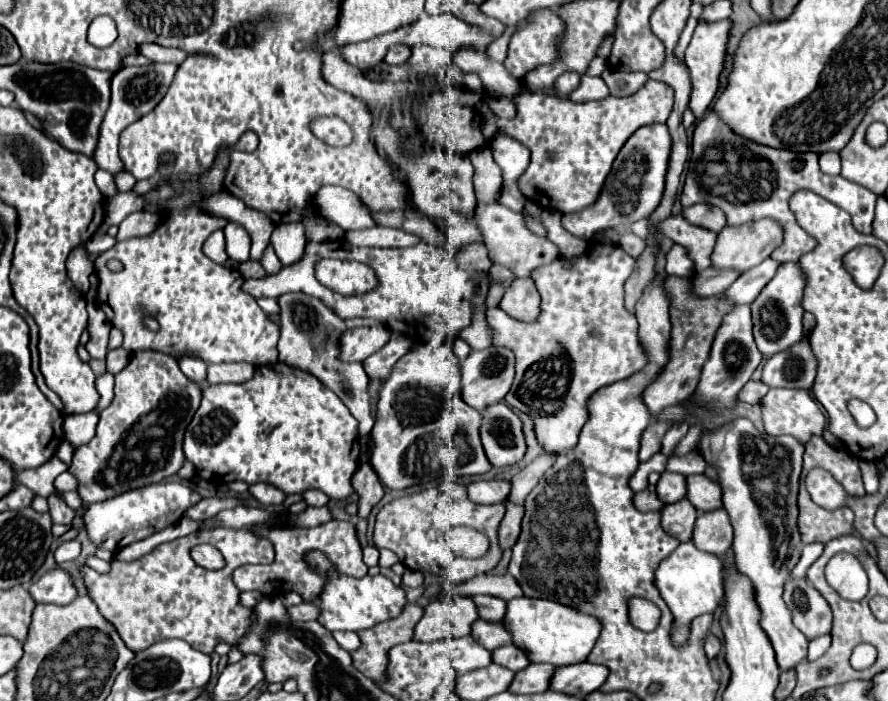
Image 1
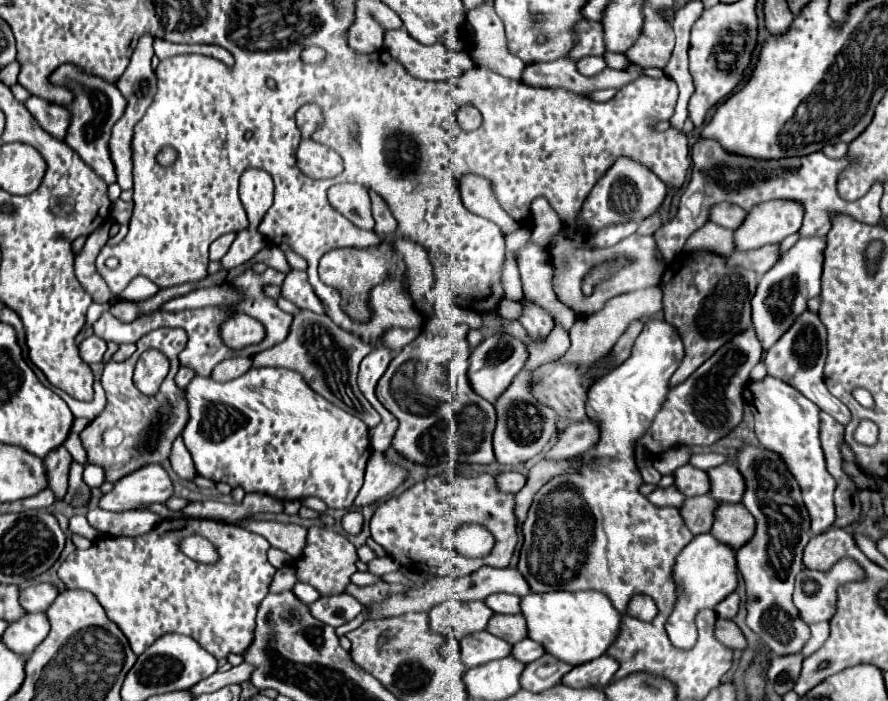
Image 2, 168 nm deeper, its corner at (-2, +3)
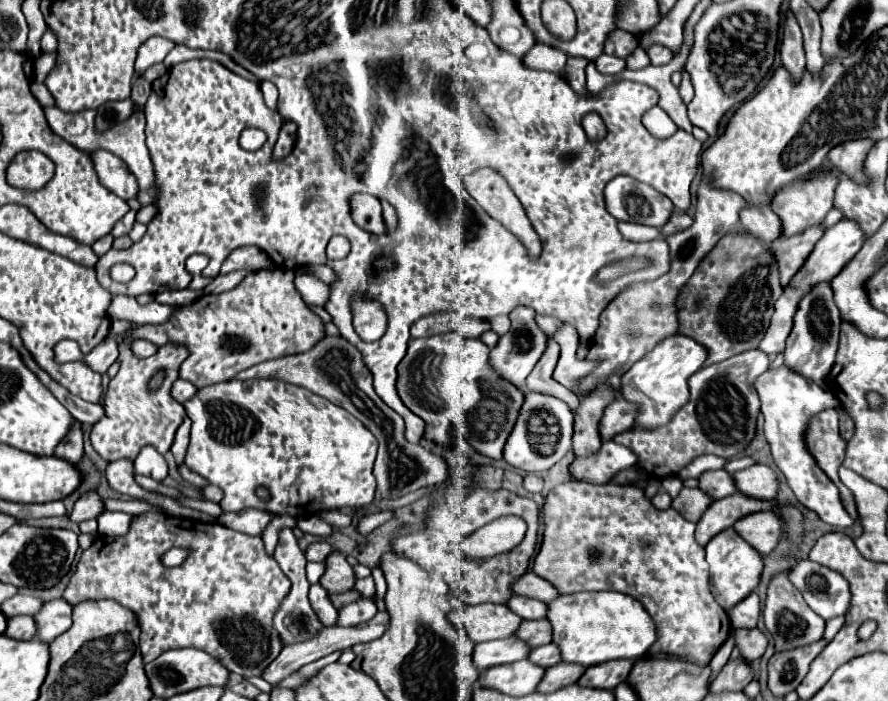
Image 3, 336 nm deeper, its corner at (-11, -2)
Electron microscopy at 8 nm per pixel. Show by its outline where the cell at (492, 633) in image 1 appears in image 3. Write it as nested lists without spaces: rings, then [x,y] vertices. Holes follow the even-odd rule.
[[[547,619],[541,621],[523,621],[515,631],[515,637],[525,641],[529,647],[539,647],[551,641],[551,625]]]

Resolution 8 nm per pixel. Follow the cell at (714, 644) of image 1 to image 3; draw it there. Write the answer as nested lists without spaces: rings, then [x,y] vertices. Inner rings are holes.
[[[733,629],[733,641],[747,663],[761,659],[767,647],[767,637],[759,629]]]

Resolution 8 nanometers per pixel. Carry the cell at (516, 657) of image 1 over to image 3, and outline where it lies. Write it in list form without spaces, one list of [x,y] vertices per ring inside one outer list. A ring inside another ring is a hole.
[[[549,643],[549,645],[541,645],[541,647],[531,649],[531,653],[529,653],[527,659],[531,663],[539,665],[539,667],[551,667],[551,665],[557,665],[561,661],[561,653],[559,653],[557,645]]]

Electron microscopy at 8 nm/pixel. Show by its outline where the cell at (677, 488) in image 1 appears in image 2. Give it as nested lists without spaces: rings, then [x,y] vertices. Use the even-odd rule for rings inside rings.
[[[682,466],[674,472],[676,476],[676,488],[684,494],[684,496],[702,496],[710,492],[710,478],[704,470],[696,468],[696,466]]]

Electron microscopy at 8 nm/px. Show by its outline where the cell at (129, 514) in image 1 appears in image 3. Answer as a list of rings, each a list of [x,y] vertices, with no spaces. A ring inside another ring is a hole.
[[[145,447],[145,449],[139,453],[139,457],[135,459],[133,467],[135,467],[135,471],[137,471],[139,475],[147,475],[147,477],[151,477],[151,479],[155,479],[155,481],[163,481],[163,479],[169,475],[167,463],[165,463],[163,455],[159,455],[153,447]]]

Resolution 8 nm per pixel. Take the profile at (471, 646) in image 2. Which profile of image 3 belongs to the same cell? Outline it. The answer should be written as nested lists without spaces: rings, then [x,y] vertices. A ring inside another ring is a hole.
[[[507,637],[507,639],[497,639],[497,641],[485,641],[477,643],[473,651],[473,663],[479,671],[485,671],[493,665],[503,665],[503,663],[515,663],[521,659],[527,659],[527,653],[531,651],[529,645],[519,641],[517,637]]]

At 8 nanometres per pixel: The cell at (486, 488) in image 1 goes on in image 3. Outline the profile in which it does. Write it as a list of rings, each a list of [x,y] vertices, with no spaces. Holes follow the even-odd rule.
[[[529,473],[529,475],[525,475],[525,479],[523,479],[523,487],[525,487],[529,493],[541,493],[541,489],[543,489],[543,479],[537,477],[537,475],[533,475],[533,473]]]

